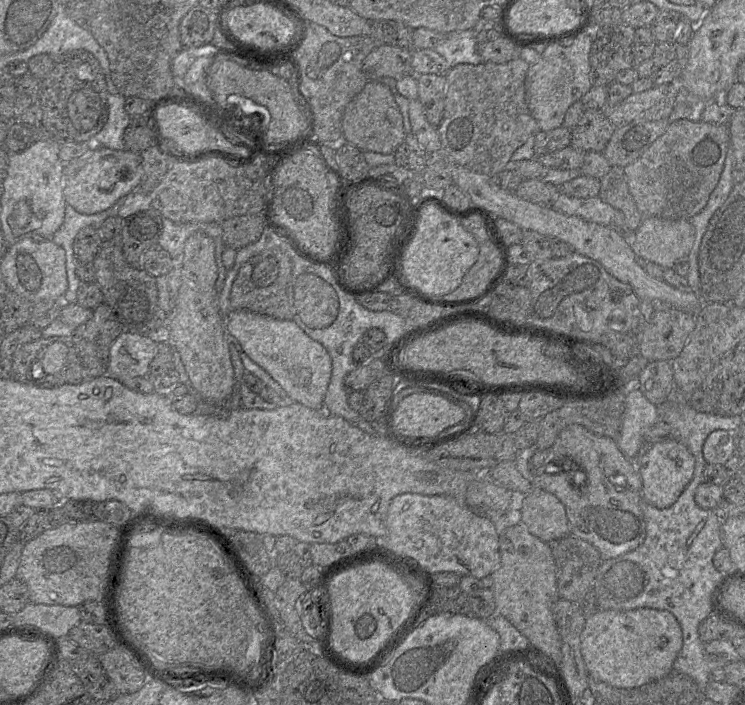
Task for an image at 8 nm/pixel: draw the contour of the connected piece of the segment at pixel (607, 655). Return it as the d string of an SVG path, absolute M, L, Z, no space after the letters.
M596 610L587 615L580 652L591 678L614 688L633 689L668 675L682 643L679 622L667 610Z

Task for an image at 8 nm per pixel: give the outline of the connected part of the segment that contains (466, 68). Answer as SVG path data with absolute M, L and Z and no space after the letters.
M519 57L507 63L458 64L452 67L445 75L444 113L437 127L442 144L441 155L450 162L494 178L509 168L512 154L530 136L541 131L528 109L526 99L525 77L529 67Z

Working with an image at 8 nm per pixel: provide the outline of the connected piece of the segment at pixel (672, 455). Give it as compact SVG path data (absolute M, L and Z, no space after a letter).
M667 439L652 444L648 451L640 458L637 465L642 481L642 499L658 509L672 506L692 480L694 467L694 456L680 442Z

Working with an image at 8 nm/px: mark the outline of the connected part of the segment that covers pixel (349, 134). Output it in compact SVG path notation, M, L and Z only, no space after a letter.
M368 80L364 88L345 107L342 117L344 141L365 151L394 153L404 141L403 118L389 87L378 80Z

